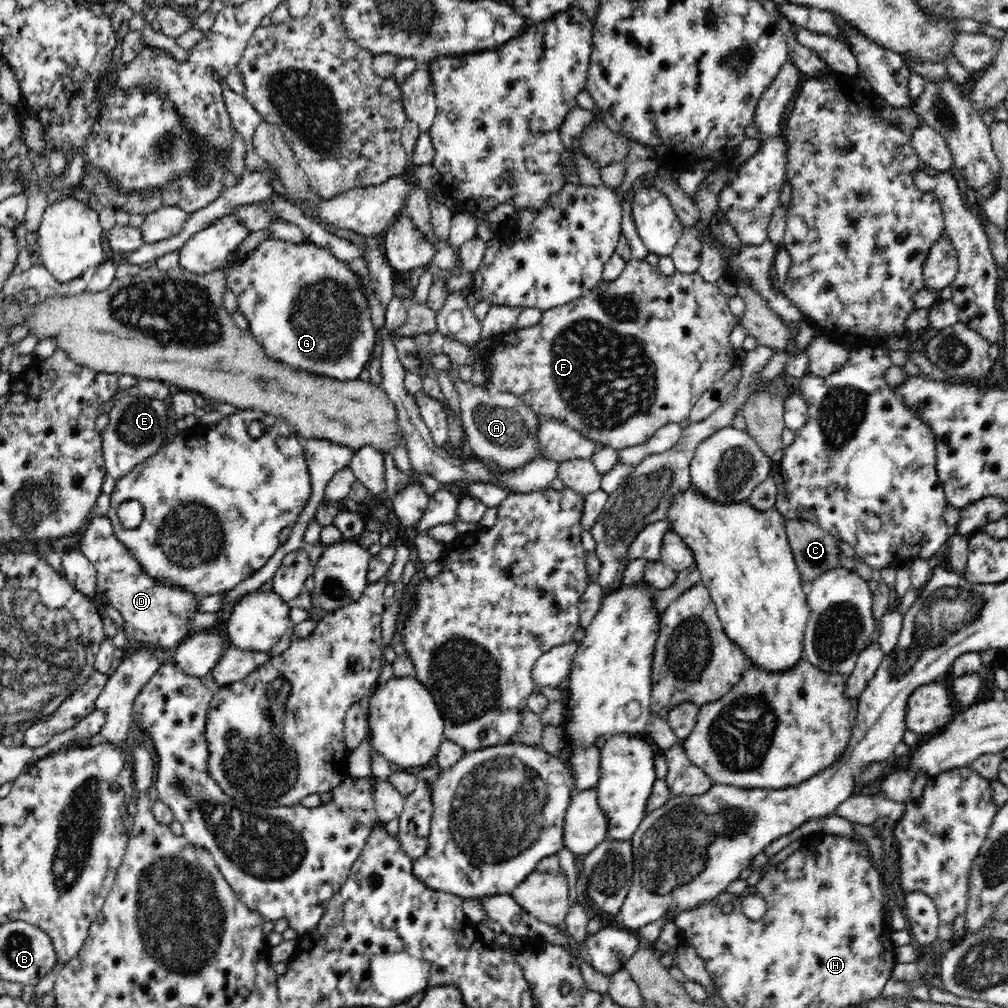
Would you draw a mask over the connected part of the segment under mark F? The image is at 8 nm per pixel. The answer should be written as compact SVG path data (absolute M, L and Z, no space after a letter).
M631 259L626 263L625 269L620 276L612 282L602 280L592 290L589 290L579 299L556 308L542 311L540 322L528 328L508 330L493 338L492 343L483 352L484 364L490 368L488 386L493 390L508 392L522 399L537 415L549 416L556 420L564 421L570 428L577 430L580 434L590 440L601 443L614 449L638 446L648 442L654 432L666 424L682 422L689 418L691 408L696 401L709 391L732 367L737 365L735 349L730 345L730 332L737 325L737 318L732 315L728 307L729 296L725 295L716 283L704 280L698 271L692 274L684 274L676 271L670 276L660 272L657 266L652 266L645 260Z

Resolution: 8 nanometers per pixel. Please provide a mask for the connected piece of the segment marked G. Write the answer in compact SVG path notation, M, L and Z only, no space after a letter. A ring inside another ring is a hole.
M268 239L246 258L228 261L224 267L227 288L237 298L237 310L248 320L249 332L270 360L339 382L357 380L360 372L367 369L372 354L378 349L378 330L372 322L366 287L360 275L336 259L328 248L318 247L311 241L294 244Z

